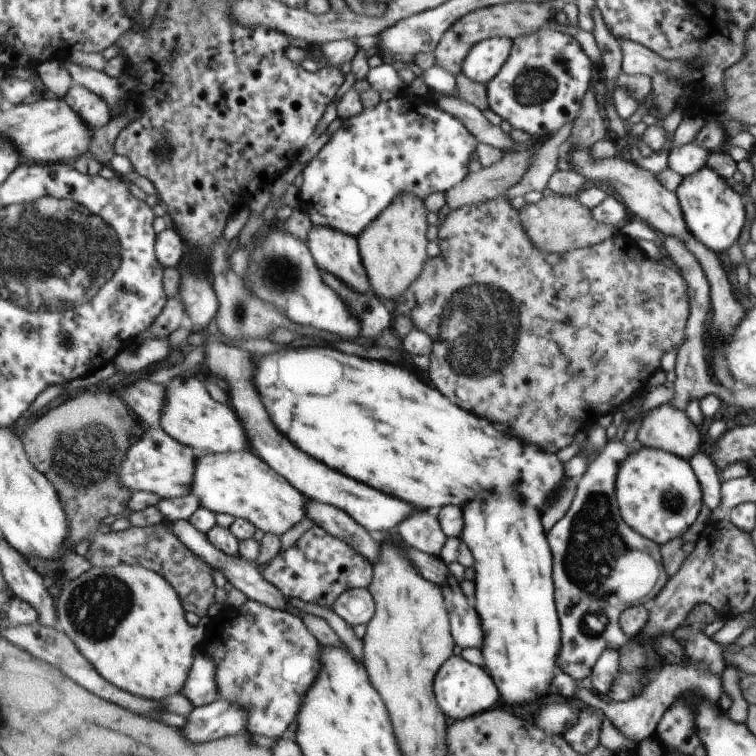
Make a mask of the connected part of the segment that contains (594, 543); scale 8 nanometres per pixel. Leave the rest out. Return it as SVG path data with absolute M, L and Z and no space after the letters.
M621 441L607 442L594 459L590 460L587 469L576 482L576 490L569 510L549 530L549 546L553 546L553 562L557 562L557 566L553 566L553 574L557 574L557 610L561 618L559 669L574 681L591 676L597 660L605 650L619 651L625 646L629 638L621 630L620 615L628 607L649 605L668 580L660 562L660 546L629 528L620 518L619 504L616 503L615 483L619 467L636 448L636 443L632 445Z

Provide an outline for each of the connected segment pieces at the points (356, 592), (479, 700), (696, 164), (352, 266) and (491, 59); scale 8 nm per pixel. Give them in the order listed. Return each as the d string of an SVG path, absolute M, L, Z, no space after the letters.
M366 588L350 589L333 602L331 610L351 628L366 626L375 616L375 600Z
M461 656L447 658L437 670L431 685L438 708L442 714L448 716L451 722L484 712L489 706L493 706L497 702L500 694L491 678L479 666L469 664Z
M685 143L677 148L671 147L667 154L667 169L682 177L689 176L703 168L707 156L709 156L709 151L695 143Z
M313 224L308 246L323 273L335 275L353 291L373 294L362 268L355 237L333 227Z
M492 37L480 41L464 59L460 73L472 82L485 85L500 73L511 49L512 40L506 37Z

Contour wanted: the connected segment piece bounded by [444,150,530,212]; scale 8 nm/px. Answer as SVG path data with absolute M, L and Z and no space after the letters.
M528 150L505 153L499 162L469 174L457 187L445 192L444 204L451 212L503 196L525 173L529 156Z

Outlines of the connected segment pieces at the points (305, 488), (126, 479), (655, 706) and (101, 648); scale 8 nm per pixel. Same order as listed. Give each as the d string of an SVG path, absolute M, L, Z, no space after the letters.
M207 336L205 343L209 342L207 348L207 364L209 370L214 374L223 376L227 382L231 382L232 404L239 414L250 438L251 447L256 454L264 459L278 474L295 486L306 498L333 506L341 510L347 517L350 517L358 526L361 526L367 533L377 535L378 533L395 532L397 524L405 518L412 516L414 508L403 500L397 500L383 492L377 492L361 482L355 482L339 472L329 470L327 466L313 460L309 454L303 454L299 448L292 444L273 424L260 400L260 395L253 386L253 360L255 354L231 348L221 342L221 336Z
M149 425L136 441L133 440L133 444L125 454L119 472L119 485L131 492L149 492L161 499L183 497L192 490L195 466L195 452L189 446L179 443L175 438L167 434L162 427L151 427Z
M697 624L680 626L672 631L673 636L682 643L686 658L683 657L680 663L661 664L651 676L653 680L637 696L633 696L627 701L610 701L588 689L577 687L574 690L574 699L578 703L600 712L601 716L606 717L610 724L613 724L621 734L635 744L655 734L655 724L659 722L661 714L679 694L693 692L695 696L703 698L705 702L715 704L721 694L721 674L726 668L724 660L726 650L722 645L716 644L712 639L704 636L697 627Z
M121 564L113 567L92 567L77 579L63 582L57 600L57 621L54 627L69 634L80 651L109 682L133 695L155 701L183 694L192 667L195 648L205 639L205 622L196 627L187 622L180 595L163 576L142 565Z

